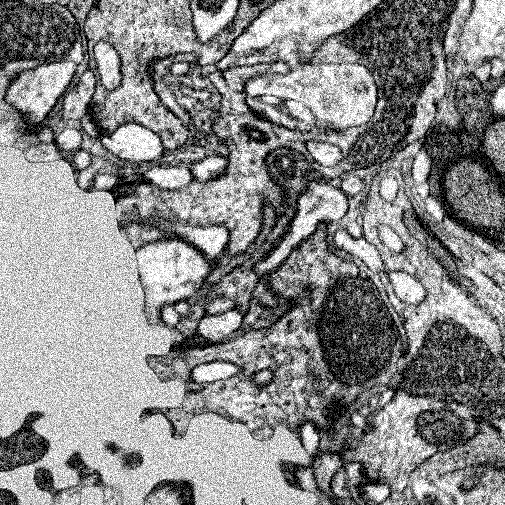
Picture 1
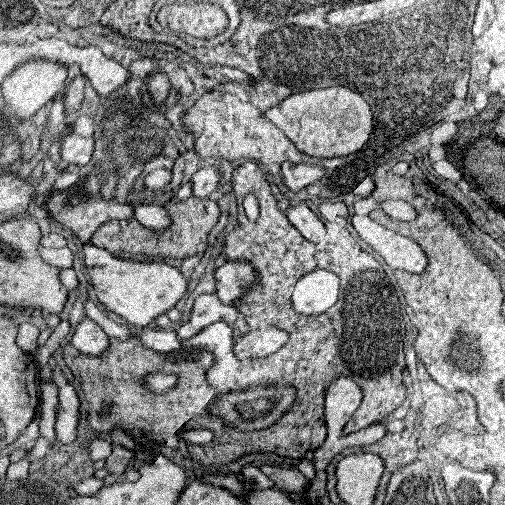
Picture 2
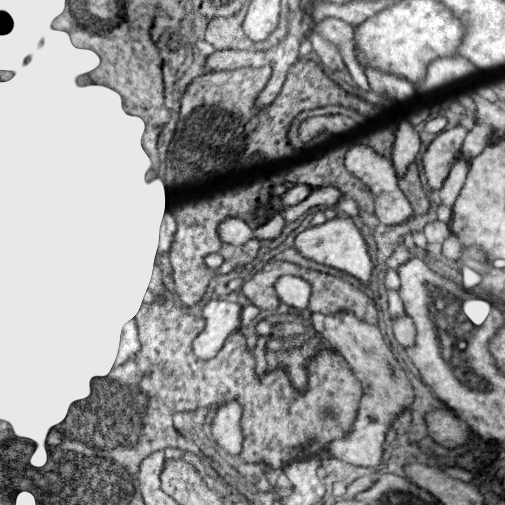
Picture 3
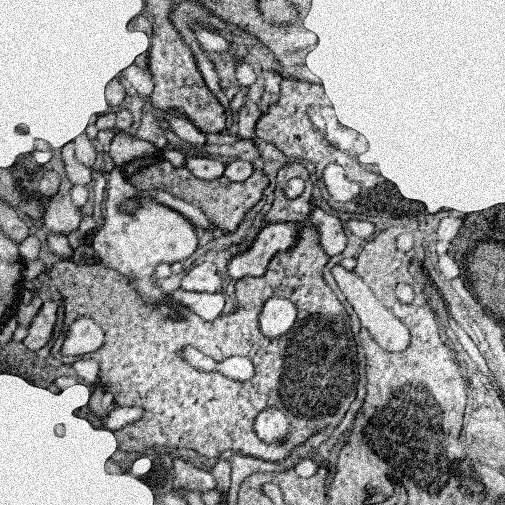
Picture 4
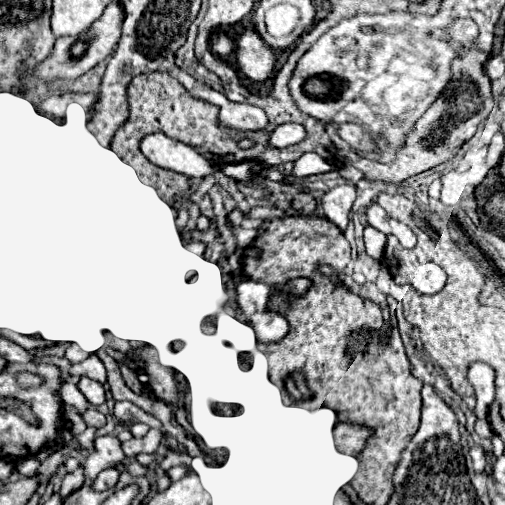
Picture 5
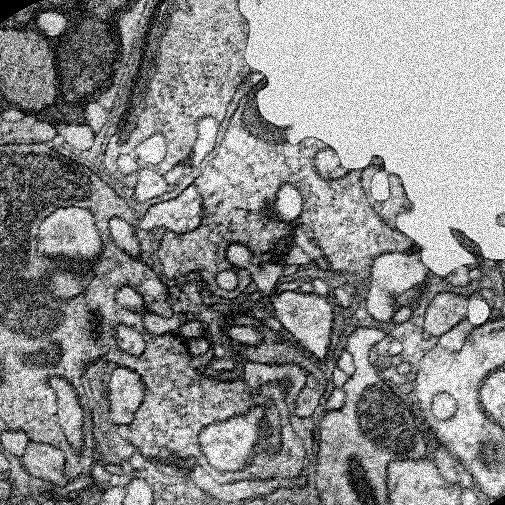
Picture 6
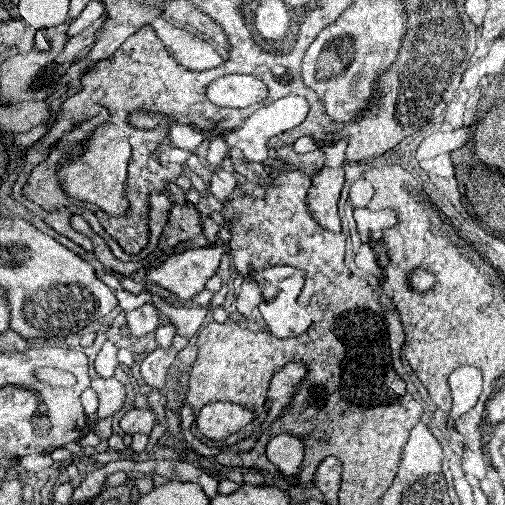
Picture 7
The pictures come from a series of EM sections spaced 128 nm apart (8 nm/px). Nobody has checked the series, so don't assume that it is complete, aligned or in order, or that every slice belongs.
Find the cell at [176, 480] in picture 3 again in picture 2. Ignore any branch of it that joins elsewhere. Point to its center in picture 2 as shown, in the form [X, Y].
[199, 20]

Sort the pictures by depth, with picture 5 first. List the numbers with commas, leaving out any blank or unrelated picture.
5, 7, 6, 3, 2, 4, 1

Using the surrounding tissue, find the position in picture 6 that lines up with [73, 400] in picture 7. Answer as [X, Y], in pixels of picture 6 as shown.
[471, 349]

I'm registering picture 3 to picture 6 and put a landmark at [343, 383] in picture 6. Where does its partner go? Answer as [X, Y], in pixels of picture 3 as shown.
[393, 284]

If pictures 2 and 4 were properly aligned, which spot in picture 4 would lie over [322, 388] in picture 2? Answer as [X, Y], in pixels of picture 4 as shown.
[256, 409]

